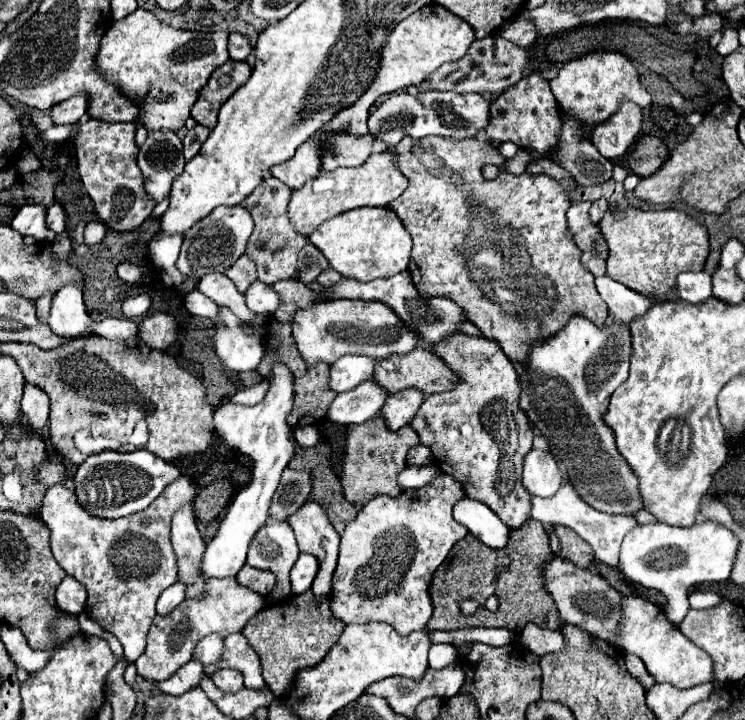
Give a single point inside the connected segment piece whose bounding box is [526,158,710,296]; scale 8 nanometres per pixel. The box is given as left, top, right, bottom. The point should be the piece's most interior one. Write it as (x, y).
(647, 249)

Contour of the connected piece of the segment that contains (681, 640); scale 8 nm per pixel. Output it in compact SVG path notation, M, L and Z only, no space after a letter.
M624 596L622 608L624 622L618 646L624 652L636 654L646 664L646 670L654 676L656 682L668 682L676 688L692 688L704 682L712 682L712 658L708 652L692 644L692 640L688 640L678 628L672 628L658 606L638 596Z

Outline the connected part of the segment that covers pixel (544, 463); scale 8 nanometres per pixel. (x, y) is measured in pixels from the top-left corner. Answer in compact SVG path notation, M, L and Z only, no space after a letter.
M534 448L526 454L522 484L532 496L548 498L556 494L556 490L562 484L562 474L548 450Z

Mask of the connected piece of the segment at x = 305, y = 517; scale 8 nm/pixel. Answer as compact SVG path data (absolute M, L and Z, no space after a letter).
M304 504L296 514L286 520L298 540L298 548L304 554L312 554L320 560L320 572L314 580L314 594L328 596L332 588L332 572L338 560L338 532L332 528L324 508L318 504Z

